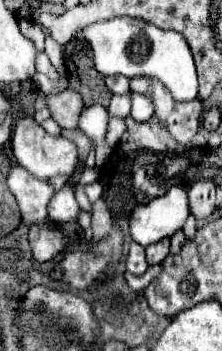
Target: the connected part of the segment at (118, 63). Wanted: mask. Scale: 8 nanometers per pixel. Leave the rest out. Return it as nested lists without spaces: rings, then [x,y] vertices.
[[[129,16],[95,22],[83,28],[83,34],[93,48],[95,68],[103,76],[123,74],[127,78],[157,78],[171,92],[175,102],[193,100],[193,90],[197,90],[197,74],[191,48],[183,34],[173,30],[161,30],[151,22],[143,22]]]

